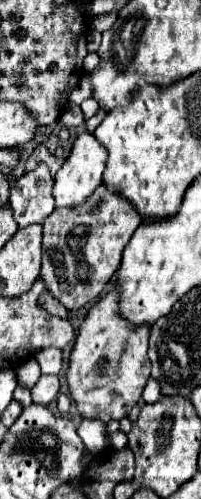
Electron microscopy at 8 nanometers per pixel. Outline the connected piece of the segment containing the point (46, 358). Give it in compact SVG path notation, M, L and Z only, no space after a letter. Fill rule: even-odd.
M41 349L37 353L37 361L39 361L41 373L59 375L63 367L63 353L59 349Z

